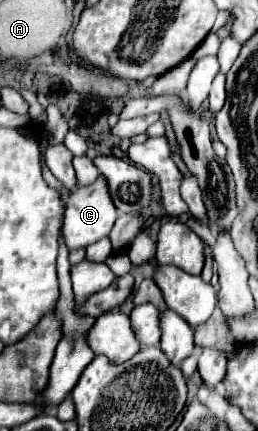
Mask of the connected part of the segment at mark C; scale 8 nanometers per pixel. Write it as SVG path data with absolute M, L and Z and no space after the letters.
M99 176L93 184L77 188L69 200L65 210L65 222L63 222L63 240L67 244L67 250L87 248L87 244L93 244L105 236L109 236L113 224L117 220L117 208L111 202L107 182L103 176Z

